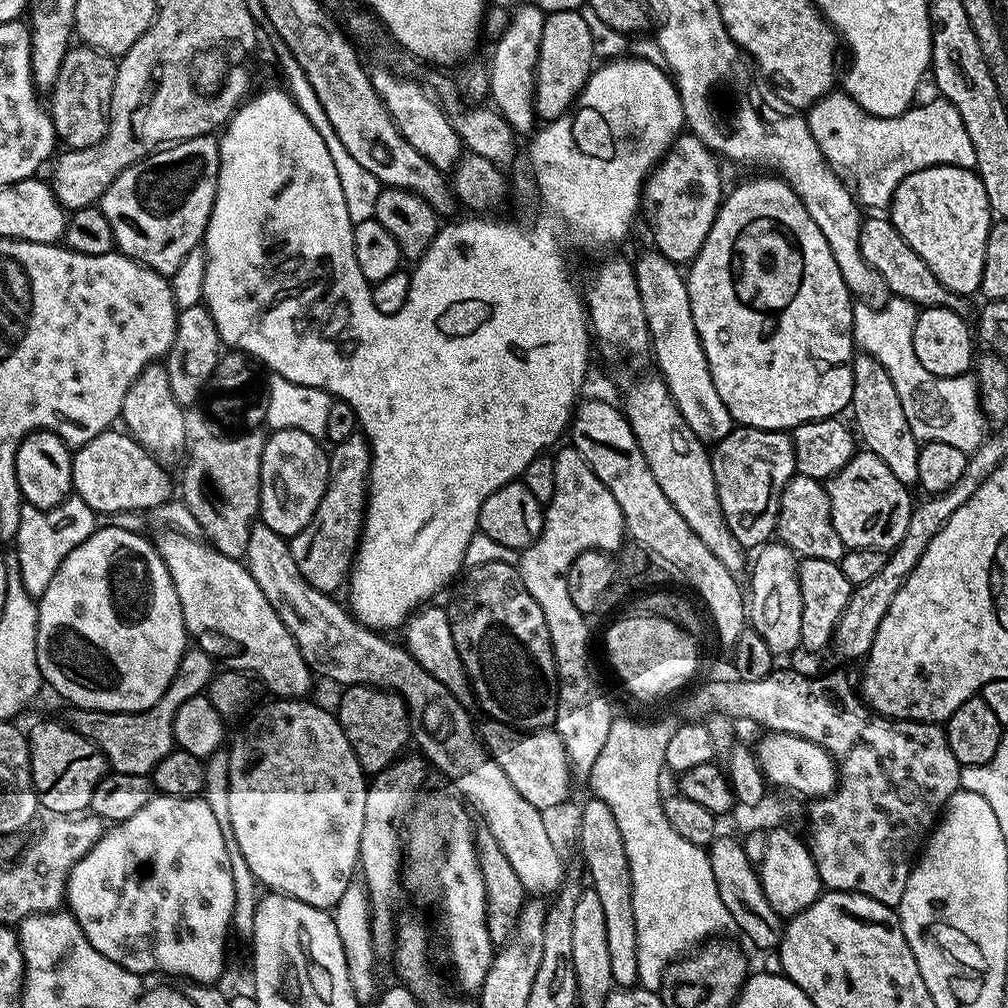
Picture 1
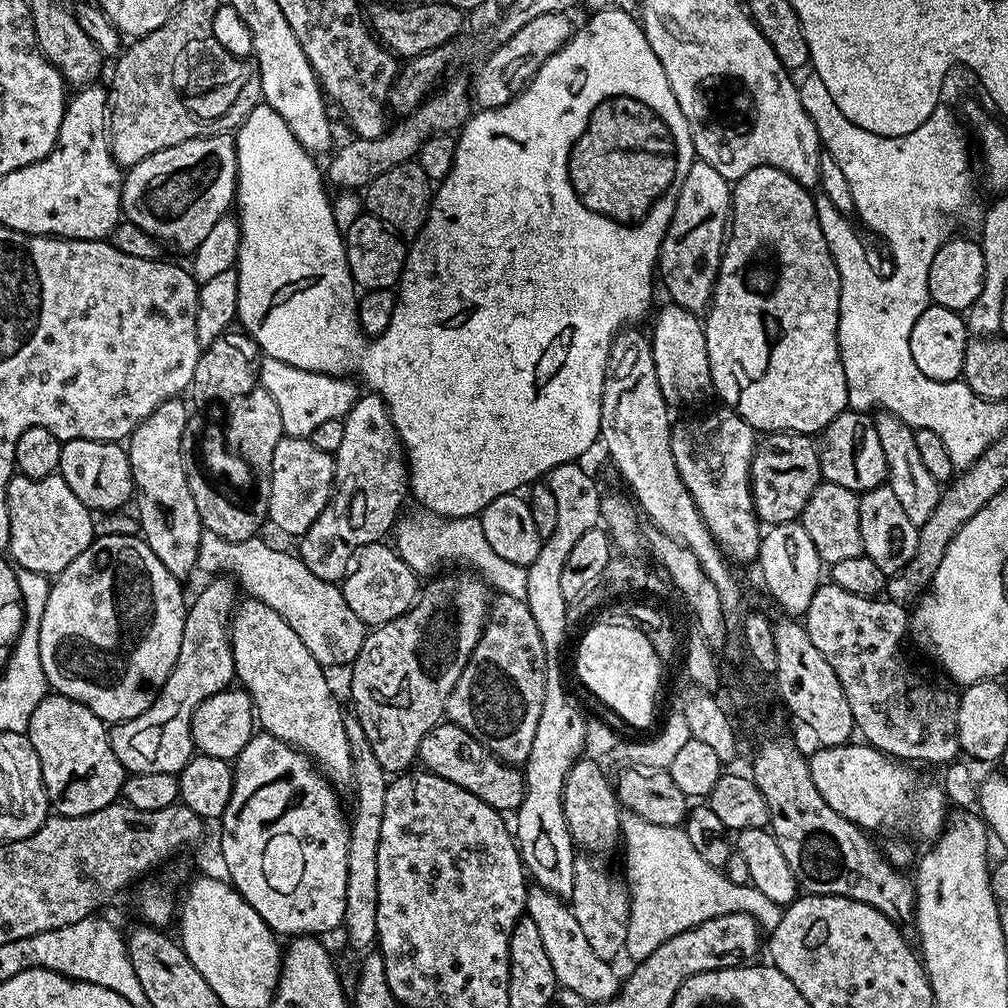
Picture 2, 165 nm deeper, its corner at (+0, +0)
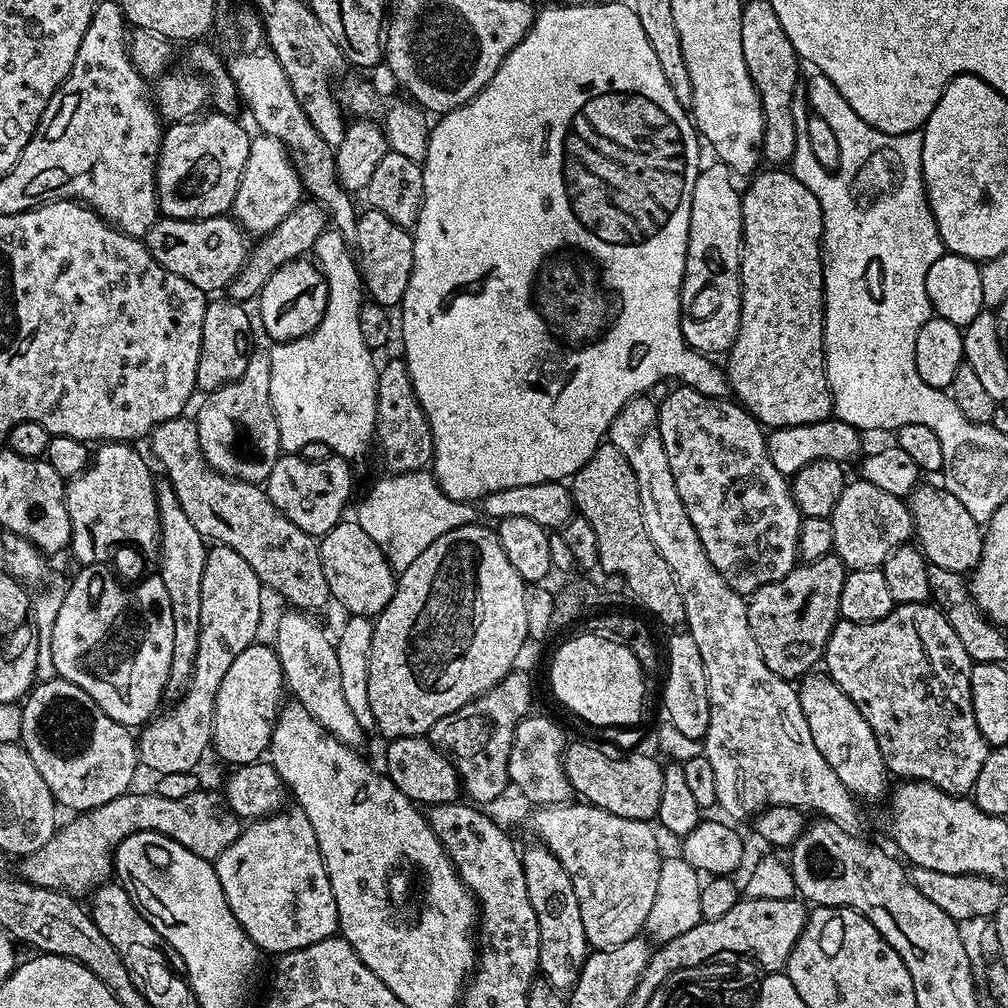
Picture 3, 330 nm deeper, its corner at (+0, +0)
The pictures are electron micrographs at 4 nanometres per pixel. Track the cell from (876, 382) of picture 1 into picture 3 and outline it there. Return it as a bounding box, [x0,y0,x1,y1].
[906,483,984,573]

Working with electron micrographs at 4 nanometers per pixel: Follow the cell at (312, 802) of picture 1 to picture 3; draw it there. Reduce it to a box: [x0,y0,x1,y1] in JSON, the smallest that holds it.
[214,806,340,954]

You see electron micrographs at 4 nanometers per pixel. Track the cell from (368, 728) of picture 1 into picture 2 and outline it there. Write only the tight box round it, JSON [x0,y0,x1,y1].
[350,570,490,774]

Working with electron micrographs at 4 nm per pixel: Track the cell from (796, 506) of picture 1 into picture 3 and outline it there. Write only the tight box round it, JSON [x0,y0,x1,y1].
[831,478,913,570]

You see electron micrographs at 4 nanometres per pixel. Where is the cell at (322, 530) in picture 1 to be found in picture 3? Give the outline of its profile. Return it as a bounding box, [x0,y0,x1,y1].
[374,359,432,473]

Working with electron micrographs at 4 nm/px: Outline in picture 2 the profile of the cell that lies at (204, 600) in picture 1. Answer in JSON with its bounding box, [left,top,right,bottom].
[230,599,352,785]

